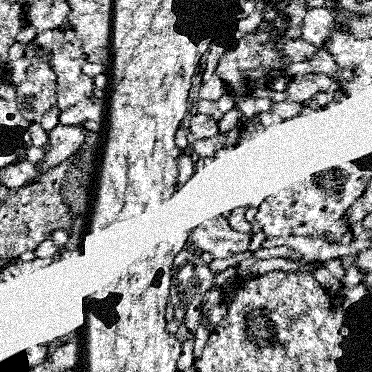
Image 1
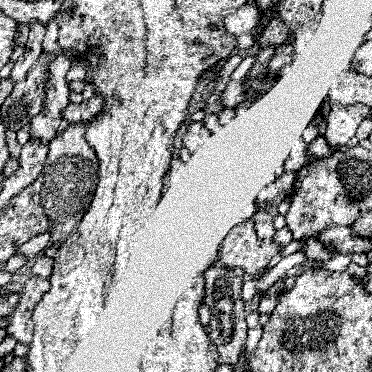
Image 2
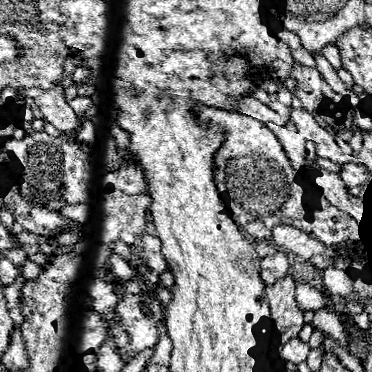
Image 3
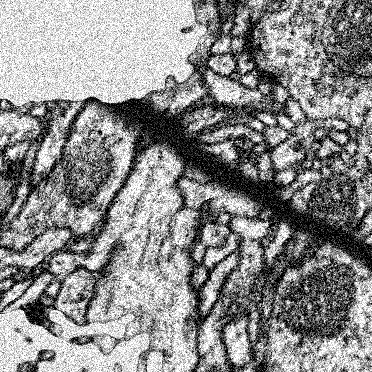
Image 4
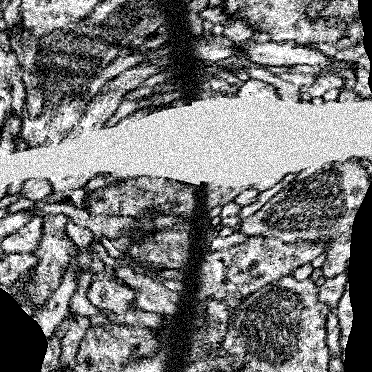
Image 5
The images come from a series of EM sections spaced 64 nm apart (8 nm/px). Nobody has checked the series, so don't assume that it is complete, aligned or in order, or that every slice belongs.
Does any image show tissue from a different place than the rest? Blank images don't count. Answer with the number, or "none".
none

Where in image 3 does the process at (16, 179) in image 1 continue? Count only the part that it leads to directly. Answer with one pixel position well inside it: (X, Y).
(357, 175)

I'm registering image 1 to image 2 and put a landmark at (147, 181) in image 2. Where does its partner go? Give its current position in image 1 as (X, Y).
(148, 174)

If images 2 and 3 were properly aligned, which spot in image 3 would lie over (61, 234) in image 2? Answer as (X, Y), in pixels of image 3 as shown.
(258, 234)

